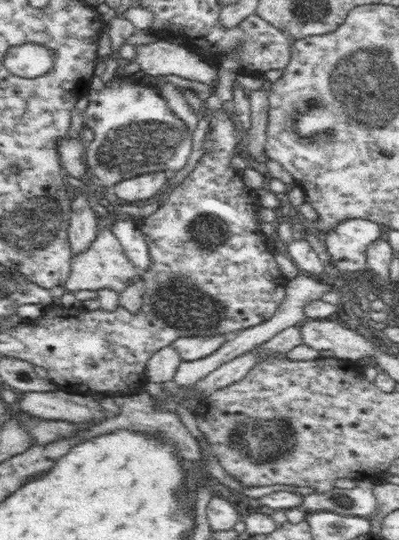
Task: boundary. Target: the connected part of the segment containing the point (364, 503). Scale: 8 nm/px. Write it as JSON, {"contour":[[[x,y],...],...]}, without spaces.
{"contour":[[[366,478],[350,489],[333,487],[326,492],[305,496],[305,512],[328,511],[341,516],[369,516],[378,508],[372,485]]]}

